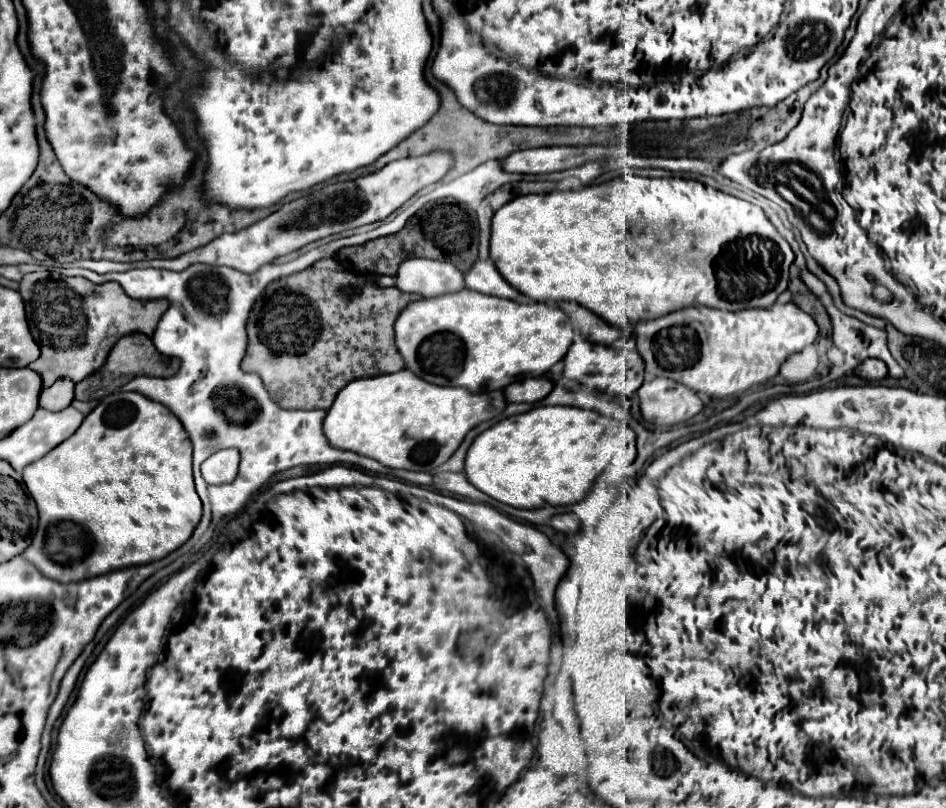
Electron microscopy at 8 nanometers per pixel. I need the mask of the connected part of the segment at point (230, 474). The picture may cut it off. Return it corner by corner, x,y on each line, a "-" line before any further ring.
219,450
201,464
201,474
207,484
227,484
235,480
237,466
239,466
237,450

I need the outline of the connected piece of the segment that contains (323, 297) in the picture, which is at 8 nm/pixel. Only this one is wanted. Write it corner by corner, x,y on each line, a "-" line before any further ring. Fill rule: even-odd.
335,258
319,260
311,268
275,280
265,288
263,296
255,302
247,320
249,346
241,368
243,372
259,374
269,396
281,408
329,410
339,390
343,390
351,380
377,374
391,374
405,368
403,356
395,346
393,324
401,314
403,306
415,300
421,300
421,296
401,292
399,288
381,288
373,282
369,274
353,274
345,270
-
347,286
351,286
353,292
345,294
343,288

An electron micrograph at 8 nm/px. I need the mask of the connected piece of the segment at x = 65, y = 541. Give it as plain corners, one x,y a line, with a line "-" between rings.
115,392
115,394
109,394
107,398
103,398
97,404
97,408
85,416
83,424
77,428
77,432
71,438
61,442
57,448
53,448
49,454
39,458
37,462
25,466
23,482
27,484
27,490
31,492
35,504
37,504
37,510
39,510
39,526
37,526
33,542
23,552
23,558
27,562
31,562
43,576
63,582
63,584
95,578
95,576
101,576
101,574
107,574
107,572
113,572
119,568
129,568
129,566
139,566
139,564
161,560
167,554
171,554
173,550
177,550
179,546
183,546
201,520
201,500
195,492
193,474
191,474
191,440
189,440
187,432
183,430
183,424
163,404
151,402
149,398
145,398
139,392

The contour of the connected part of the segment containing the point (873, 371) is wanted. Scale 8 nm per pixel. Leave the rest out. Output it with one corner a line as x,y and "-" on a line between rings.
867,358
863,364
859,364
859,368
855,370
857,376
871,380
871,382
879,382
887,376
887,366
883,364
883,360
877,358

